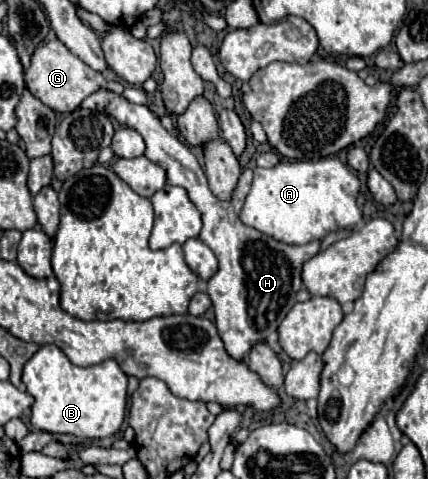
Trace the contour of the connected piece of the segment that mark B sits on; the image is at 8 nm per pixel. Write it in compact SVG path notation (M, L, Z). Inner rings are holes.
M56 344L42 346L24 366L22 382L34 396L32 426L50 434L74 434L78 438L106 438L120 430L126 416L128 376L116 360L80 368L74 366Z

